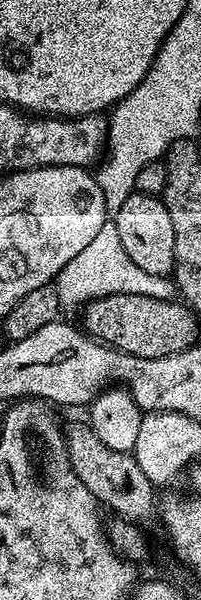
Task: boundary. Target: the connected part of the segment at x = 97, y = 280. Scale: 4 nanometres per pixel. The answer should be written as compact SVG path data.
M107 221L100 229L100 233L92 237L92 242L85 249L80 249L80 253L76 253L76 257L72 257L68 265L64 265L64 269L58 274L56 286L59 304L63 308L75 307L75 309L85 307L94 299L116 293L136 293L153 299L174 299L176 295L173 282L144 273L144 269L140 269L140 265L136 265L136 261L132 261L132 257L124 253L120 233L116 233L113 221Z

